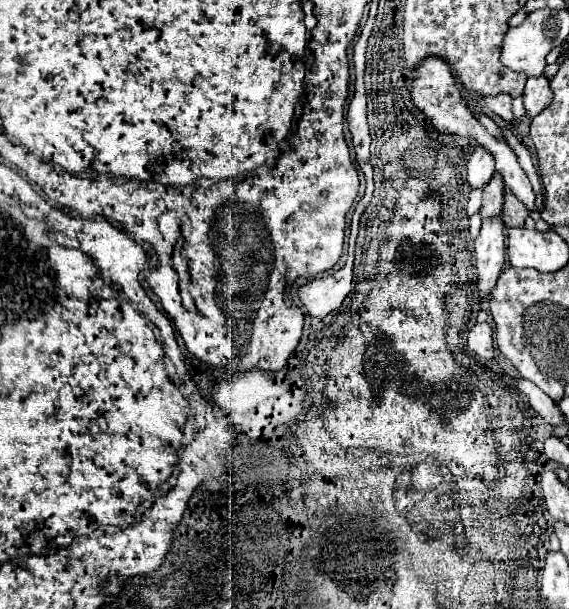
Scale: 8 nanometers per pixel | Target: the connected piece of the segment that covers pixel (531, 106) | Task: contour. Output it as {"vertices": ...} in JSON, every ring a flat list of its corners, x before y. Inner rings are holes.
{"vertices":[[529,77,527,85,525,85,525,93,523,93,523,103,525,109,531,117,539,115,553,99,551,87,549,87,549,79,547,77]]}

